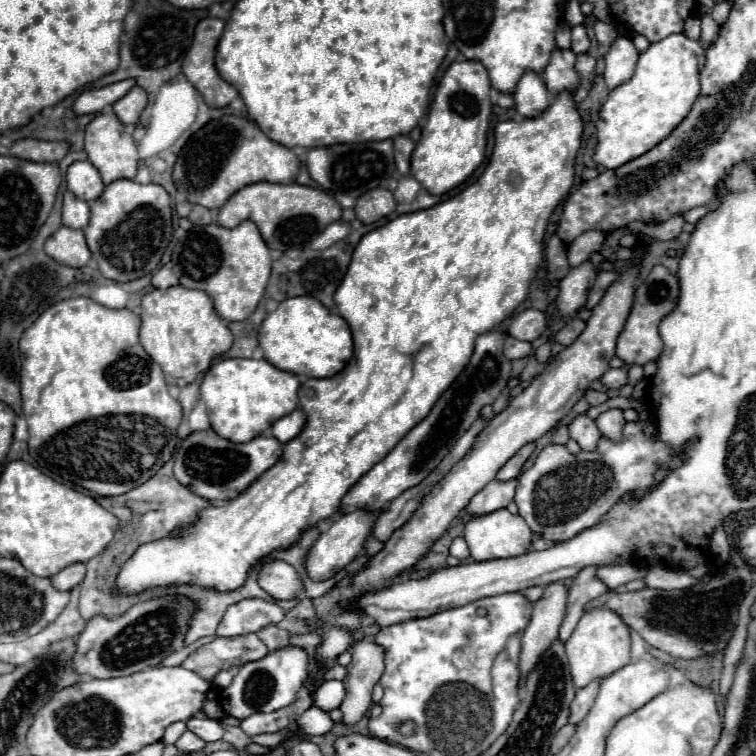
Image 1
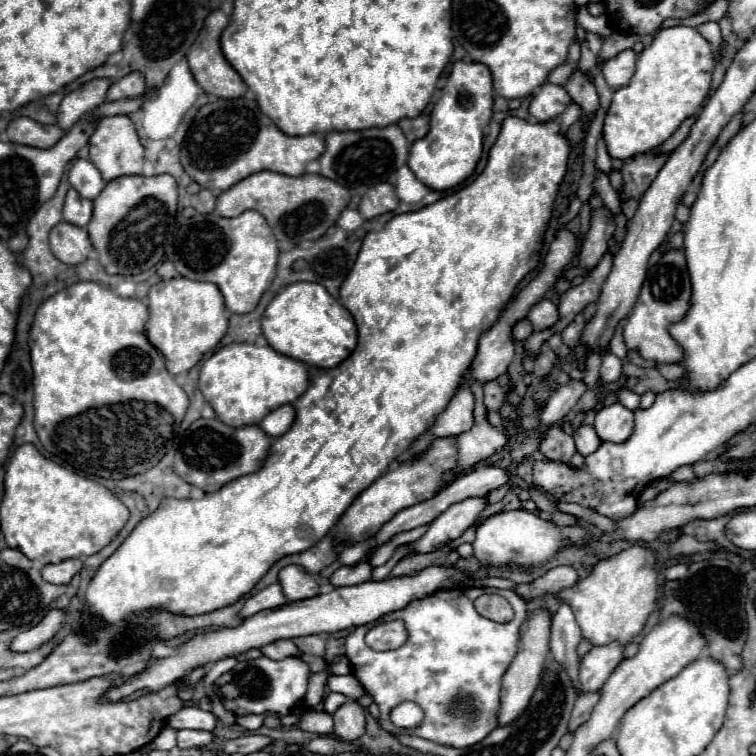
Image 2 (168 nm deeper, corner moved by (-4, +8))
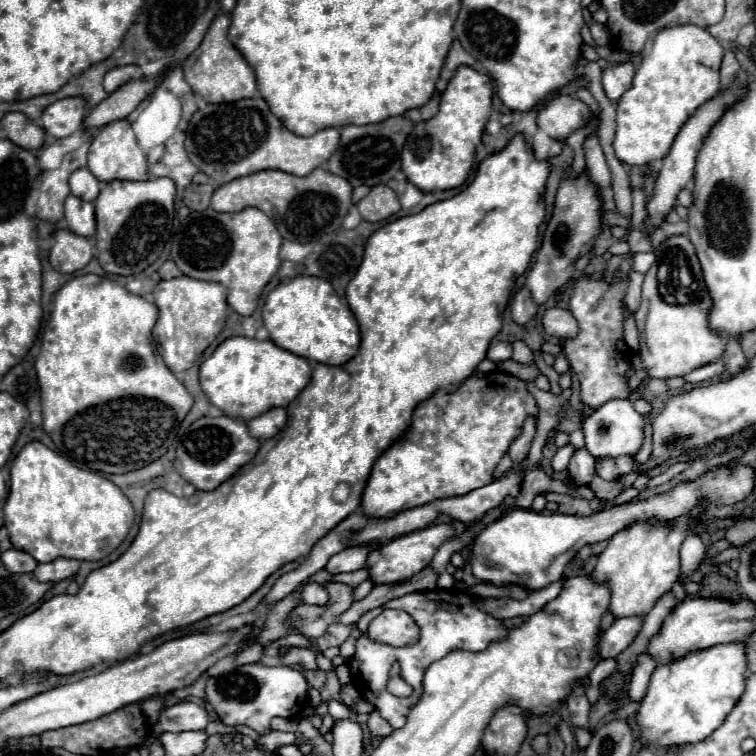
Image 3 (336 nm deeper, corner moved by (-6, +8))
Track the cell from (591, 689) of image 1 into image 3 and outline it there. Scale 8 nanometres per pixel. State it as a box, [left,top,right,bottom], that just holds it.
[596,616,642,658]

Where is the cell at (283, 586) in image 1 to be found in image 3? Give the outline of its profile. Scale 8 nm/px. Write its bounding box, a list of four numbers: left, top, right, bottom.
[300,582,328,604]

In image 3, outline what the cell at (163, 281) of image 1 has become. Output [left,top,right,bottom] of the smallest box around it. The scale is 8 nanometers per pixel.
[158,260,182,280]

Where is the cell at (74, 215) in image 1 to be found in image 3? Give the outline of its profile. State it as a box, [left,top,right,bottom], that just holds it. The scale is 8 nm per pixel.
[64,196,96,236]

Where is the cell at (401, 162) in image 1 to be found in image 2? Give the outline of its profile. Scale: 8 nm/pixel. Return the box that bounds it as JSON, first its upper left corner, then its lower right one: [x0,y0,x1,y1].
[398,114,428,142]

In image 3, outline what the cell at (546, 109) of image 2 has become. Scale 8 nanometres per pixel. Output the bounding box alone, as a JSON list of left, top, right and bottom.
[538,94,590,140]

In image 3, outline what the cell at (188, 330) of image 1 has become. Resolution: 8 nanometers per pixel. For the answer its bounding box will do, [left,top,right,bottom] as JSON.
[152,276,226,374]

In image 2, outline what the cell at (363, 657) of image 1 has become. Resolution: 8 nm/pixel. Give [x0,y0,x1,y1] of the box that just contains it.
[334,702,364,742]

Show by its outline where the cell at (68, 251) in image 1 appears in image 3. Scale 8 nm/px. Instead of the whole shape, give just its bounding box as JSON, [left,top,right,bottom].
[50,228,94,274]

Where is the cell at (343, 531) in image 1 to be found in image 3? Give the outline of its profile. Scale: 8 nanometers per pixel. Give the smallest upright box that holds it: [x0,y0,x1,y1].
[362,372,538,520]

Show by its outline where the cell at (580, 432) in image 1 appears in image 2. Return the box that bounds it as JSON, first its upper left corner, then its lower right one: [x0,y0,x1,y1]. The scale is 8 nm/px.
[574,426,602,456]

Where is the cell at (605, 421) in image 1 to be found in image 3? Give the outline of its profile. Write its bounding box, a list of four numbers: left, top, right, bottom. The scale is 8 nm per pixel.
[584,400,644,458]

